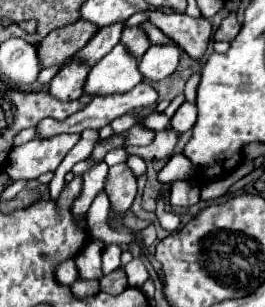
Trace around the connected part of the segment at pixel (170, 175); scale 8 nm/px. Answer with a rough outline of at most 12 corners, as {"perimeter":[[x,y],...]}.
{"perimeter":[[172,155],[158,173],[158,181],[188,179],[192,163],[184,155]]}

